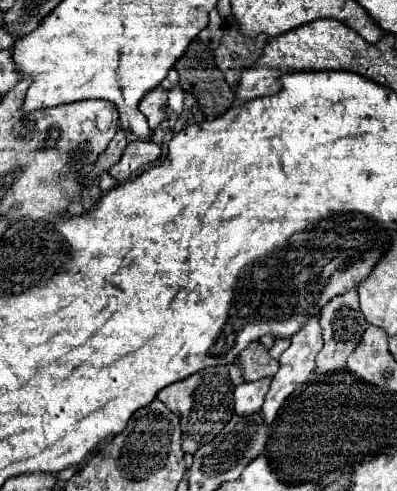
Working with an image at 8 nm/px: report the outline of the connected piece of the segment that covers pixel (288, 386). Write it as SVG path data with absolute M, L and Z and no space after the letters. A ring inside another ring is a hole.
M312 317L294 337L292 337L292 343L290 347L280 355L280 369L278 373L274 375L272 379L272 385L270 385L270 391L266 395L266 401L262 405L262 413L264 413L264 421L266 423L272 423L280 405L284 403L284 399L298 387L298 383L306 383L310 379L310 373L314 371L314 359L318 355L318 351L322 349L322 333L320 333L320 325L318 325L318 317Z

